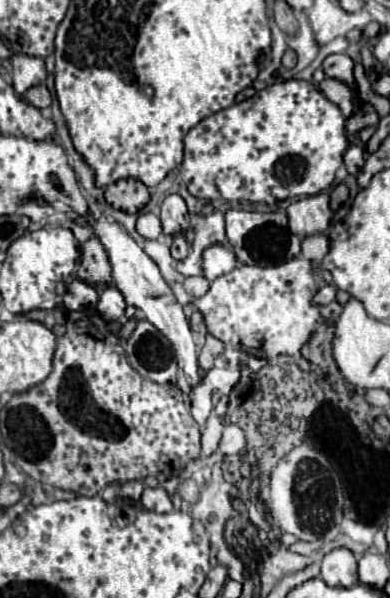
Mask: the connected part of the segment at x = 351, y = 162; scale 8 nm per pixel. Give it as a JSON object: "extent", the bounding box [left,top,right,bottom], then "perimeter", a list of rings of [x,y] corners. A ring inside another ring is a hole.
{"extent":[344,144,365,174],"perimeter":[[[350,144],[344,154],[344,163],[348,173],[357,174],[365,163],[365,151],[361,146]]]}

